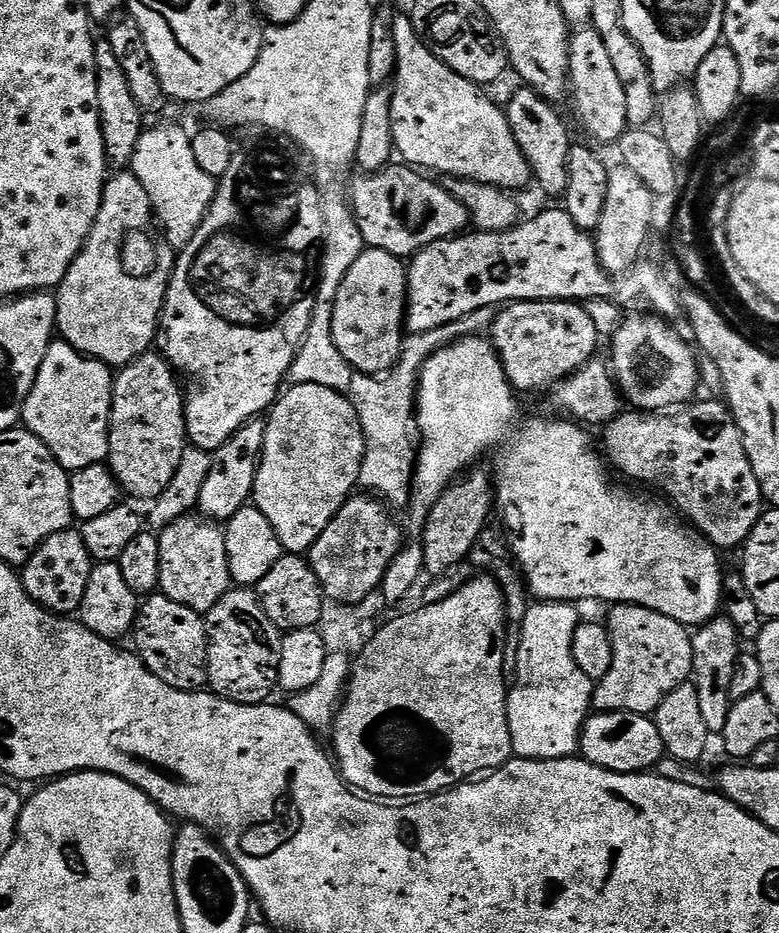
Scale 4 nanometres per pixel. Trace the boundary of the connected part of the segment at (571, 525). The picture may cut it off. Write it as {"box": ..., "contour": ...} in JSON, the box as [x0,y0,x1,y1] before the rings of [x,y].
{"box":[413,335,725,626],"contour":[[[483,335],[465,336],[458,339],[449,344],[447,348],[440,348],[426,361],[416,386],[416,425],[420,428],[420,438],[413,479],[418,482],[418,498],[420,501],[435,502],[454,483],[457,477],[467,473],[475,465],[472,463],[479,456],[494,451],[499,444],[504,444],[508,440],[508,453],[500,460],[500,473],[495,473],[494,476],[494,504],[499,511],[501,508],[504,512],[516,512],[516,517],[512,520],[513,526],[516,527],[516,537],[510,540],[511,553],[523,573],[523,583],[536,595],[535,599],[537,601],[581,602],[580,600],[605,600],[608,606],[637,604],[643,608],[654,610],[666,618],[674,618],[674,622],[685,626],[699,626],[708,623],[709,620],[717,619],[722,608],[722,597],[725,593],[725,573],[720,572],[721,553],[713,544],[702,533],[697,532],[695,528],[685,523],[671,503],[665,502],[663,499],[660,499],[661,501],[647,500],[646,497],[639,496],[638,493],[631,492],[630,489],[623,488],[620,484],[615,484],[612,481],[613,473],[610,471],[605,457],[601,455],[598,448],[598,453],[596,453],[596,448],[592,445],[591,438],[588,437],[589,429],[587,427],[581,426],[568,418],[556,418],[560,420],[528,420],[517,432],[512,432],[520,424],[520,404],[516,399],[518,399],[517,393],[506,378],[499,354],[492,347],[491,339],[485,338]]]}

